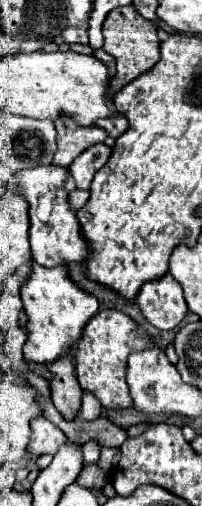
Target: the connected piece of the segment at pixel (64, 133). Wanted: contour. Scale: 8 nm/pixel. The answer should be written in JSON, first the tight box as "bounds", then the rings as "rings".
{"bounds":[53,118,107,168],"rings":[[[59,118],[55,122],[55,128],[57,128],[57,152],[53,164],[65,168],[91,144],[103,142],[107,138],[107,132],[103,128],[89,126],[89,130],[85,130],[75,122],[69,122],[67,118]]]}

